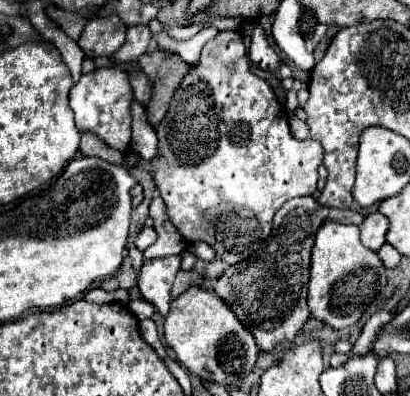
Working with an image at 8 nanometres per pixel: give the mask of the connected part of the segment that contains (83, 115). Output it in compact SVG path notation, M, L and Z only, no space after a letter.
M98 68L90 74L82 74L80 82L70 90L70 108L74 112L76 128L86 128L98 134L108 146L126 152L130 146L130 102L132 102L132 86L130 74L120 68Z

